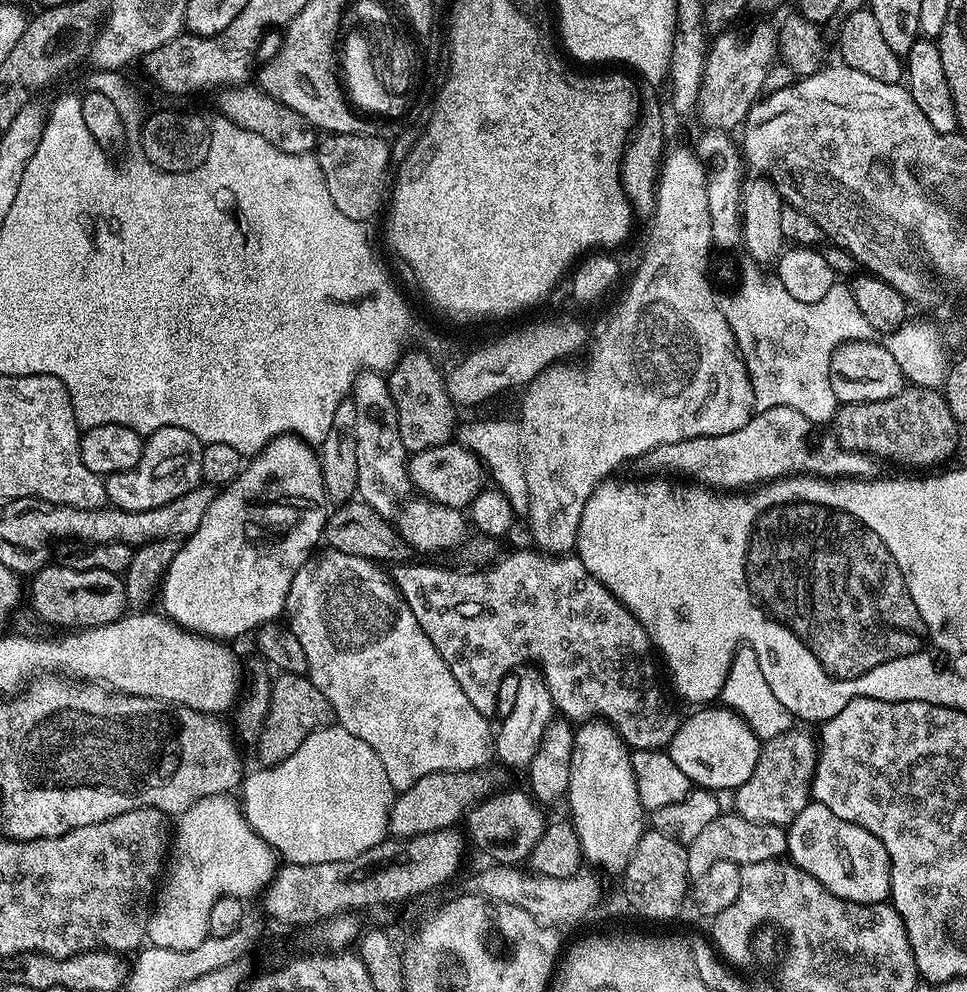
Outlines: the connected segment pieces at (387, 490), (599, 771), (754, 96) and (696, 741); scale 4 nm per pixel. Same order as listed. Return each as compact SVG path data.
M361 370L352 384L350 398L356 403L356 449L358 450L359 499L368 503L380 516L392 520L412 494L408 472L409 452L402 446L398 434L396 399L390 394L387 379L376 370Z
M585 720L575 733L566 792L583 859L626 862L646 830L646 813L638 802L638 786L634 786L630 748L607 720Z
M758 25L748 40L742 40L732 31L717 33L709 45L697 104L698 117L704 125L727 132L743 125L749 110L763 95L766 74L779 55L779 33L774 26Z
M706 706L697 709L696 712L686 717L679 723L676 734L666 748L668 756L681 767L682 774L690 778L695 787L708 791L723 792L722 790L735 791L749 780L758 764L763 748L760 737L749 729L748 723L735 711L723 706Z

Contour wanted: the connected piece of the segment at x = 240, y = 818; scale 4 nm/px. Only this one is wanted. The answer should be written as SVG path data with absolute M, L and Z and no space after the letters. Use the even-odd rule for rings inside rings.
M231 795L202 798L194 802L190 810L179 813L177 820L180 821L174 824L166 875L154 897L152 915L148 917L146 940L151 947L162 950L194 950L194 946L202 946L209 935L210 910L214 902L223 896L236 896L243 902L248 900L247 896L259 897L276 875L278 856L272 846L251 828L244 816L241 801Z

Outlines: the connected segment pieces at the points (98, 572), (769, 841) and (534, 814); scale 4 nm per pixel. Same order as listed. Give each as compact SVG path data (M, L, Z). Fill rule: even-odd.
M59 562L49 563L31 577L32 580L32 603L30 608L41 620L49 625L57 624L60 630L83 630L106 626L110 622L120 619L129 611L130 592L119 575L104 569L74 569L64 567Z
M721 814L690 842L688 849L688 874L695 878L709 870L710 866L719 860L729 860L730 862L743 866L754 862L766 862L767 860L779 860L788 851L788 834L781 825L759 824L750 822L746 818L735 814Z
M527 791L524 792L492 792L473 805L467 813L466 832L471 843L473 840L492 859L489 861L497 865L523 865L544 832L544 812L536 805L539 803Z

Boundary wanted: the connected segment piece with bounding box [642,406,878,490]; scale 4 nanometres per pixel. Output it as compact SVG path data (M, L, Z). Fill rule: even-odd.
M774 406L757 411L742 426L742 430L734 430L734 434L718 434L717 436L699 436L683 440L677 444L660 444L642 457L644 468L648 474L672 474L681 472L681 477L689 481L703 484L713 490L751 490L770 480L783 480L786 476L822 476L825 478L872 478L877 475L877 461L865 452L855 452L843 448L838 438L827 427L810 422L806 414L798 414L798 410L790 410L790 406Z

